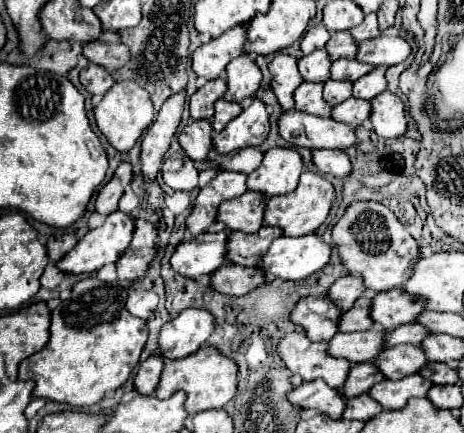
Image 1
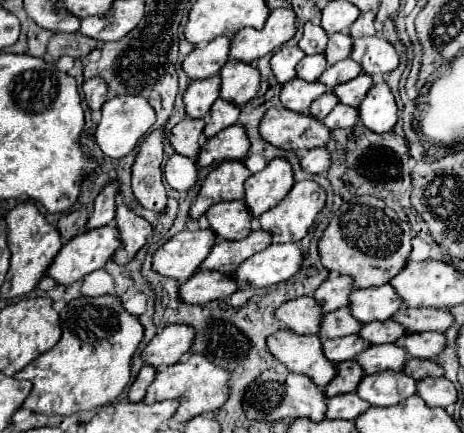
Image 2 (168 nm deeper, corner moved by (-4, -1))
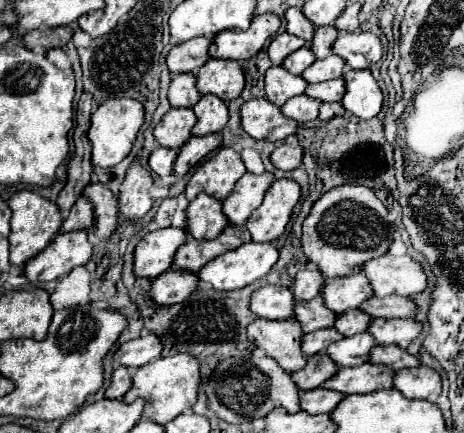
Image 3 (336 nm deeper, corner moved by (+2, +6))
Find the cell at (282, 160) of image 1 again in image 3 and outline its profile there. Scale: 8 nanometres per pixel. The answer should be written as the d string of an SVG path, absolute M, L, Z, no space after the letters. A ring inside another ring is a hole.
M246 172L238 182L236 182L236 188L234 192L222 202L222 210L224 210L224 216L228 218L230 224L246 224L248 216L252 214L252 210L256 206L260 206L268 186L272 184L274 176L264 172L260 176L256 174L250 174Z

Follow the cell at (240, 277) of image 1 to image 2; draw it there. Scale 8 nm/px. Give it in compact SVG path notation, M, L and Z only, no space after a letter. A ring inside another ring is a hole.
M198 271L188 283L180 285L180 299L184 303L208 303L216 299L230 297L238 289L232 275L222 275L222 271Z

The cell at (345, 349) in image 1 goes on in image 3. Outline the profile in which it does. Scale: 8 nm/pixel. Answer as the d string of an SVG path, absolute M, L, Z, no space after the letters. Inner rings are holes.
M324 328L324 330L316 330L312 334L304 334L304 340L302 340L302 352L304 356L312 356L312 354L318 354L318 352L324 352L328 348L328 344L332 342L338 342L342 338L340 332L336 332L334 328Z

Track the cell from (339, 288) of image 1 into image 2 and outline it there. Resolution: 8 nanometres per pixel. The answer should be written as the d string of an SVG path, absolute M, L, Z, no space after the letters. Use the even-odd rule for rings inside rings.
M330 275L322 287L316 289L314 299L322 305L324 311L336 311L338 307L350 305L352 279L348 275Z

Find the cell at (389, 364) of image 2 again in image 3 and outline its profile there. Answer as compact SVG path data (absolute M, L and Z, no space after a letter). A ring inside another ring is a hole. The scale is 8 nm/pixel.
M362 332L350 338L342 338L336 344L330 344L326 348L326 354L336 366L360 366L368 362L372 346L376 346L374 338L368 332Z

